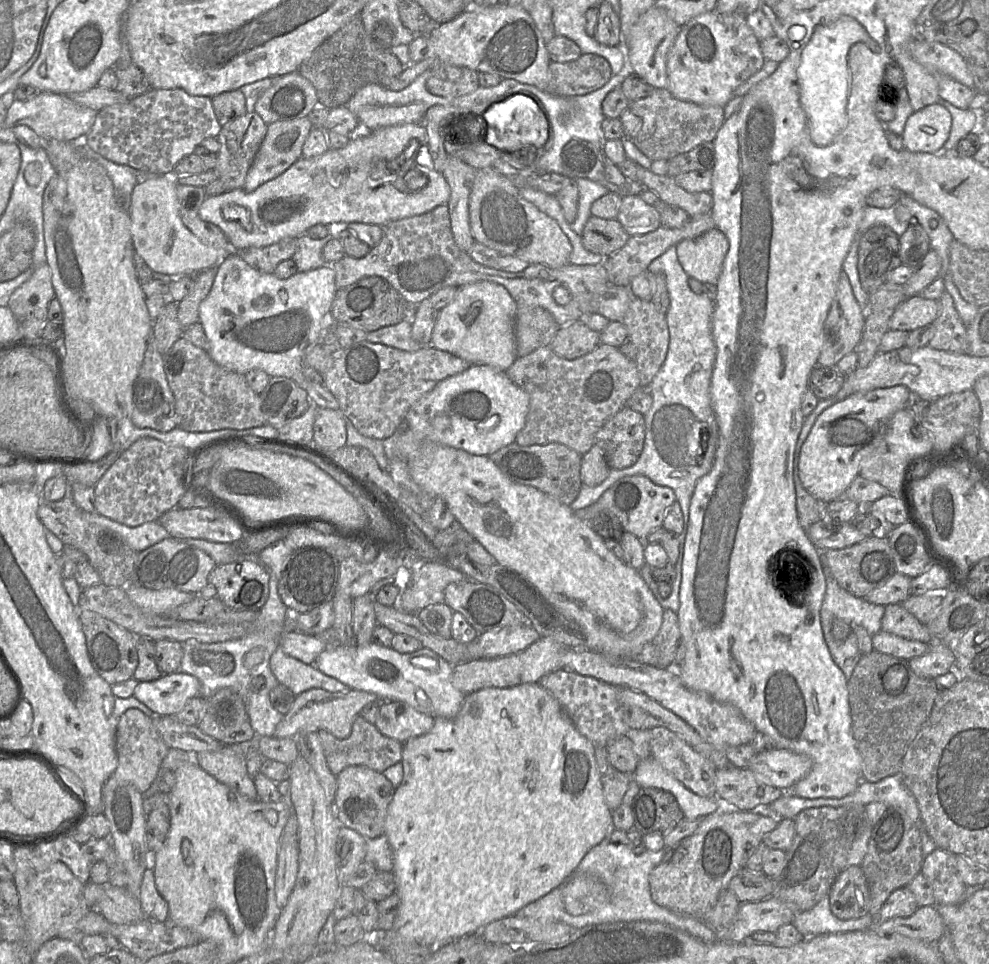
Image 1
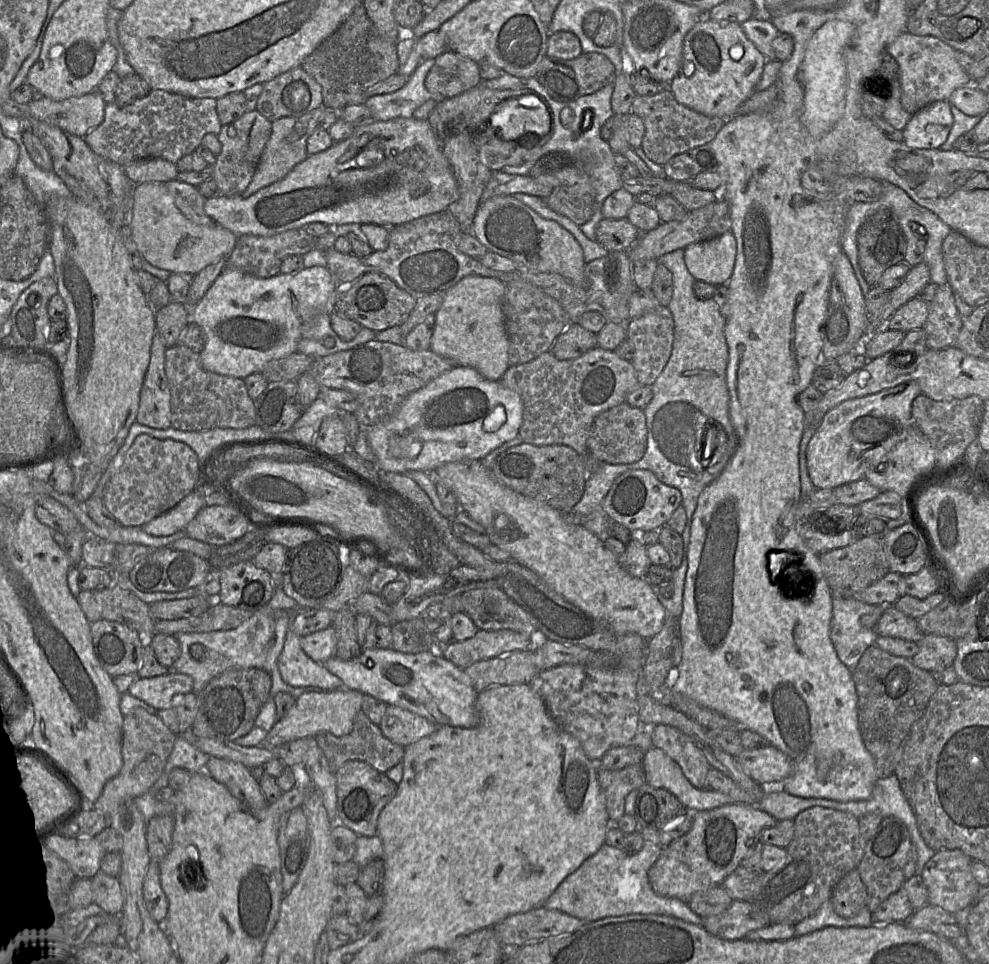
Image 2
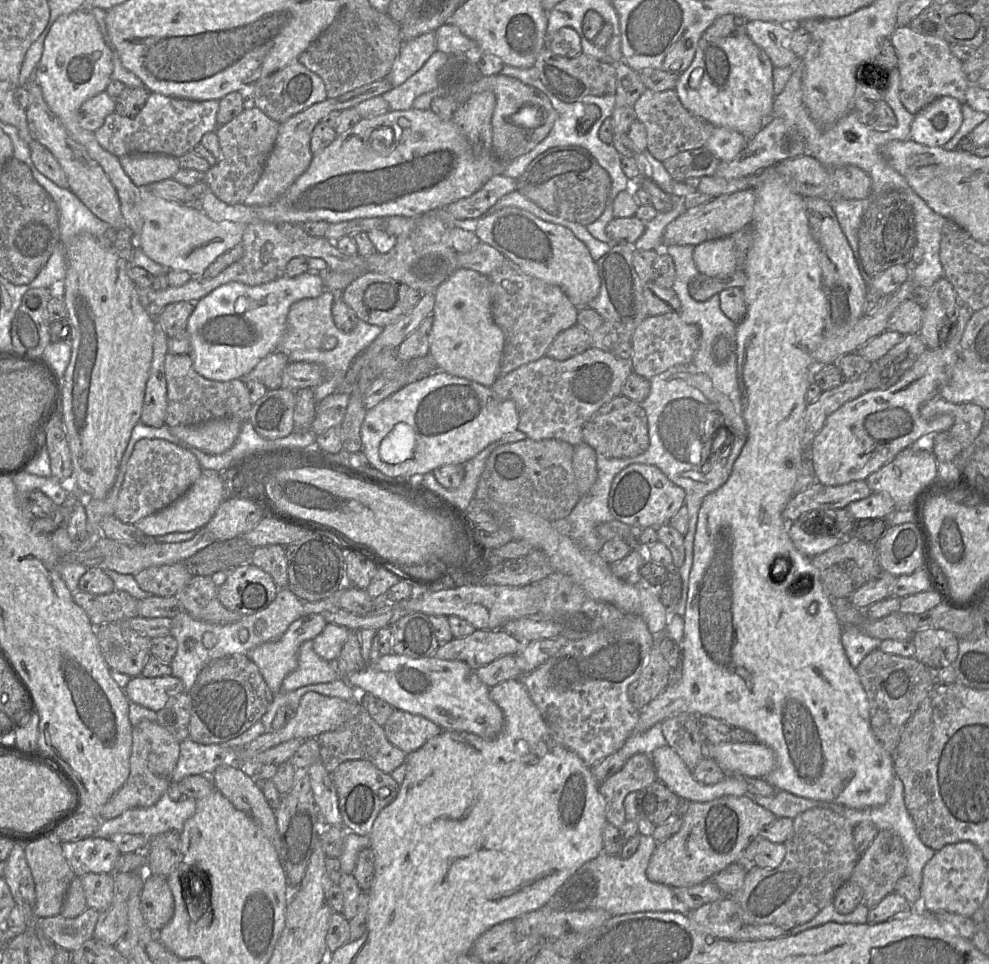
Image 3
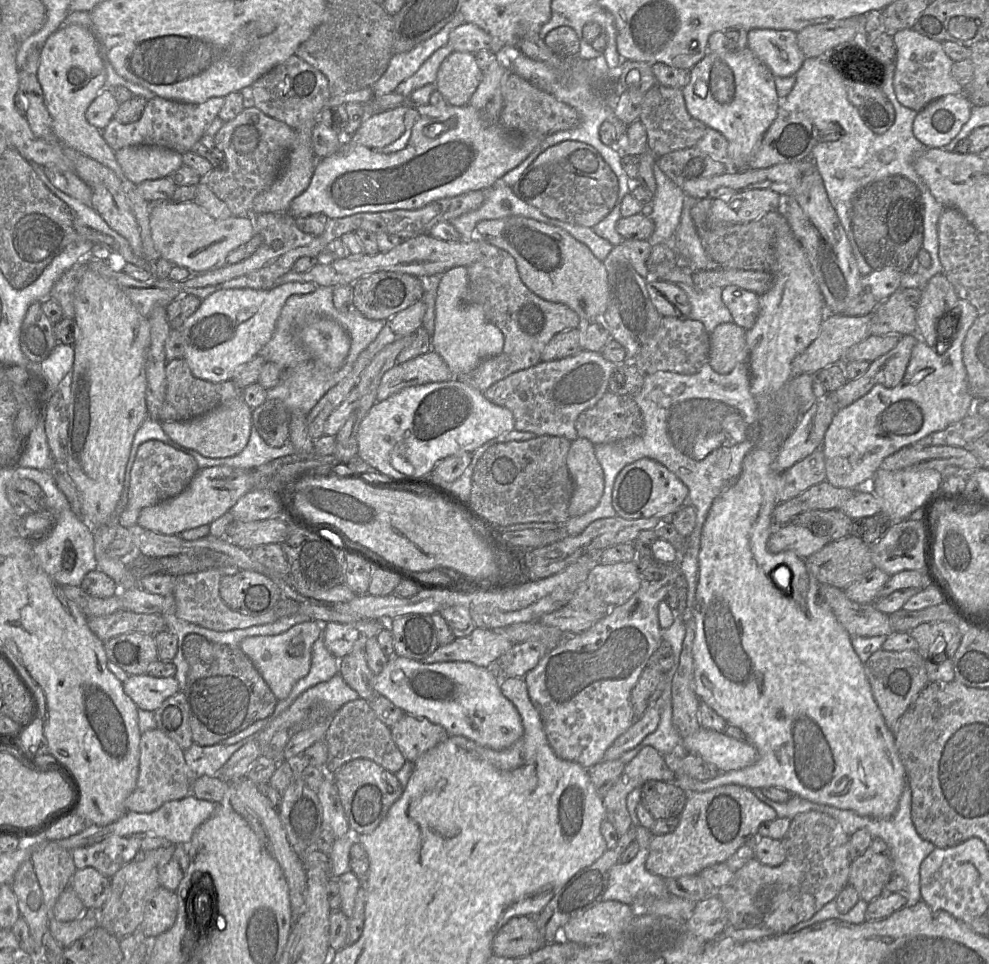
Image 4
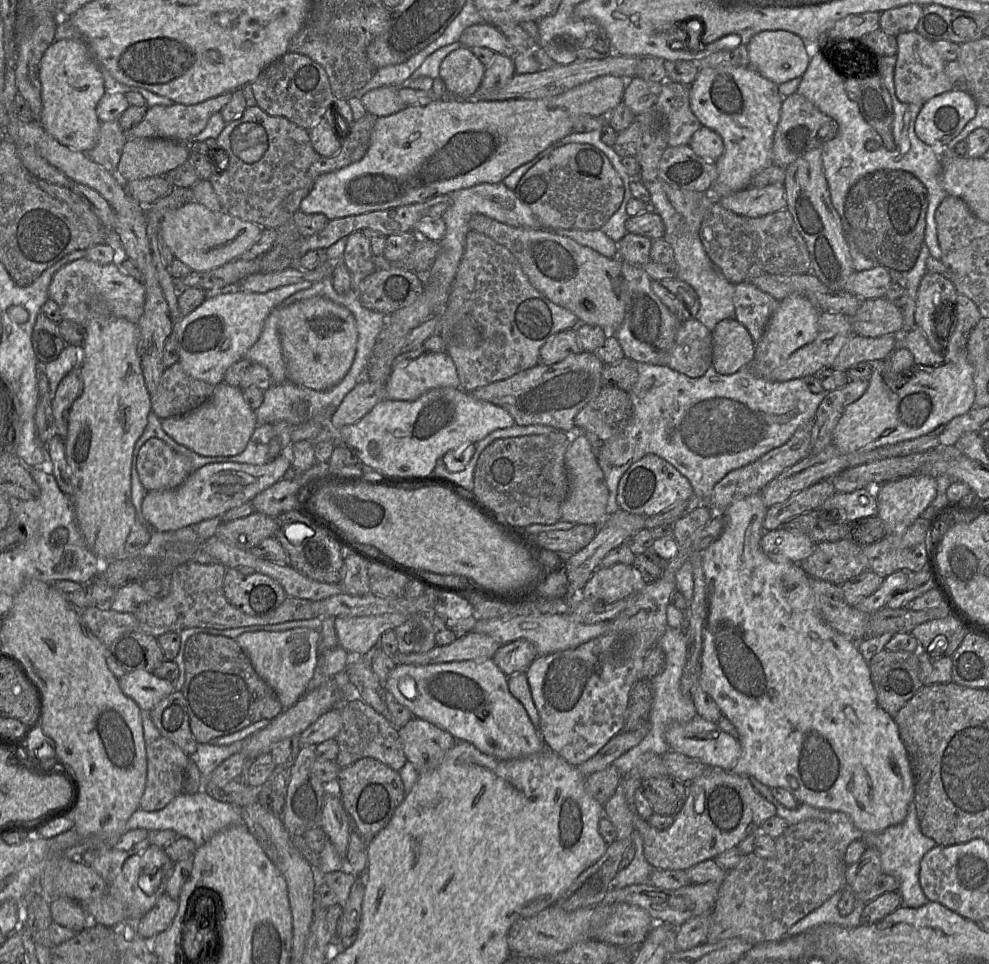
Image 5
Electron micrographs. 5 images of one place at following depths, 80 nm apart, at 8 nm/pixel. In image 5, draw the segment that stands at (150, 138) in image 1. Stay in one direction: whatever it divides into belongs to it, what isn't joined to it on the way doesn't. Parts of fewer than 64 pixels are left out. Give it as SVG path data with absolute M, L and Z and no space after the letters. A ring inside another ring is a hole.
M227 91L193 105L175 102L171 105L156 104L148 106L143 120L134 127L124 130L125 136L127 140L136 137L160 137L189 143L190 139L194 138L205 128L211 115L221 111L224 105L231 99L232 92Z

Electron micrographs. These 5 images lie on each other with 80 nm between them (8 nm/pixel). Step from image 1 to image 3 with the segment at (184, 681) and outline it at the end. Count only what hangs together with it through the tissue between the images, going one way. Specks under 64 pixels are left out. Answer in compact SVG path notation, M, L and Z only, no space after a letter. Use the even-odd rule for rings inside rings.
M174 676L131 677L124 689L127 698L136 704L157 712L167 702L184 692L182 681Z

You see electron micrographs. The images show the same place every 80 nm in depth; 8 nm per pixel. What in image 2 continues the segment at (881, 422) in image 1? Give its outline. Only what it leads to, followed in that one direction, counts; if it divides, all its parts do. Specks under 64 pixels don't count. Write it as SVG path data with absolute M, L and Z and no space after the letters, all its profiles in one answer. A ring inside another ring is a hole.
M907 381L875 394L846 400L828 411L809 441L806 452L808 473L814 487L830 489L864 478L871 466L880 463L884 455L908 436L908 428L914 425L911 405L920 394L920 384Z

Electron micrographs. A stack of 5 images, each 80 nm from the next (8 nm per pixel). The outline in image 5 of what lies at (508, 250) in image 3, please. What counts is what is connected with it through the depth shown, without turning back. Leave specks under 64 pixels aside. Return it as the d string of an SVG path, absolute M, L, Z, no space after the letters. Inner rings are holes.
M482 214L471 216L469 228L511 251L530 283L552 303L574 313L581 324L599 326L614 334L623 322L625 286L621 259L607 258L565 236L542 229L512 227Z

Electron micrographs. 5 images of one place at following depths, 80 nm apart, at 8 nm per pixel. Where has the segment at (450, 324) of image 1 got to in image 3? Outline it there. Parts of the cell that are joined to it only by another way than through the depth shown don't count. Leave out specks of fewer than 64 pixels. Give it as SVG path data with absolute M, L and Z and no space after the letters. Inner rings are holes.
M458 268L432 293L435 304L429 353L437 369L491 387L499 378L504 334L492 316L490 278Z

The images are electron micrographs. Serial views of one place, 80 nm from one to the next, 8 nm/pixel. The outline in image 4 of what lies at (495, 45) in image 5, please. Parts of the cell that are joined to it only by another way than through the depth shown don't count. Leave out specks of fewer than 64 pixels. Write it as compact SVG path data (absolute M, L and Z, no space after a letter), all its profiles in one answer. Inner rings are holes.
M464 23L449 35L448 44L453 51L476 53L480 50L490 50L492 37L475 24Z

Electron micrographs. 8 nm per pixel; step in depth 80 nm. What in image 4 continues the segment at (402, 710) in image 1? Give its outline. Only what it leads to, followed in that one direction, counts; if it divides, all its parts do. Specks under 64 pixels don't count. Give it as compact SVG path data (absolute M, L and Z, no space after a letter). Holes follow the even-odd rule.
M409 714L390 727L390 731L393 741L409 762L414 762L450 736L443 727L427 718Z

